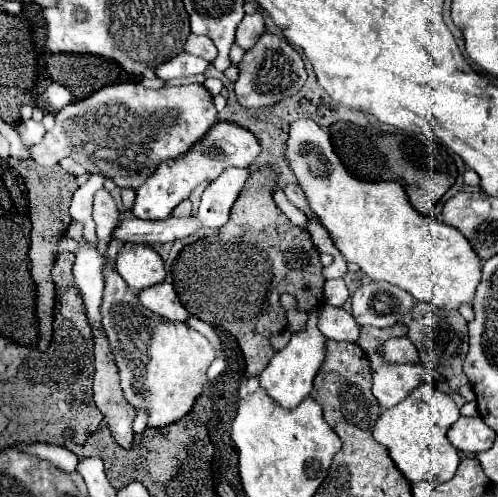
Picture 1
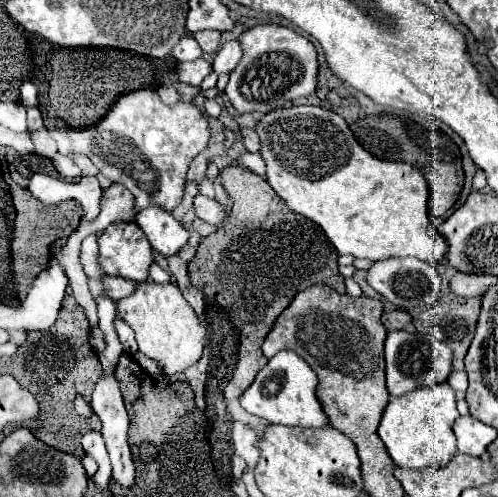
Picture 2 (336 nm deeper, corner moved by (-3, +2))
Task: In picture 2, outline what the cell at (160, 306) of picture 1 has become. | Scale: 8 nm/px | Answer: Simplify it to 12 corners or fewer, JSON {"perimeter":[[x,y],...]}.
{"perimeter":[[103,276],[103,294],[115,302],[135,290],[135,282]]}

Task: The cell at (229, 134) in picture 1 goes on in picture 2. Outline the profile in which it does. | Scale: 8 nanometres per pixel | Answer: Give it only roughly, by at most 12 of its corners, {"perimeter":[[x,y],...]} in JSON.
{"perimeter":[[143,210],[137,224],[165,258],[179,254],[189,232],[171,214]]}

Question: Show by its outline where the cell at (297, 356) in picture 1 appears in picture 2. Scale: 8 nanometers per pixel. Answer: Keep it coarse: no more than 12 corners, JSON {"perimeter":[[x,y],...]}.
{"perimeter":[[277,352],[241,396],[269,424],[323,428],[317,376]]}

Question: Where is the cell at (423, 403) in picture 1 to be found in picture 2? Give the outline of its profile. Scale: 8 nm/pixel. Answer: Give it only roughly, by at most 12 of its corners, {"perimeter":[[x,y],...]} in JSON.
{"perimeter":[[455,390],[391,398],[377,432],[397,466],[457,454]]}

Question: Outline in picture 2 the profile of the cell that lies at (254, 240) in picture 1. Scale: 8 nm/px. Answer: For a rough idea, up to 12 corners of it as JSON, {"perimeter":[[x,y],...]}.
{"perimeter":[[243,166],[233,200],[189,262],[229,312],[235,400],[267,364],[261,344],[293,296],[345,292],[323,230]]}

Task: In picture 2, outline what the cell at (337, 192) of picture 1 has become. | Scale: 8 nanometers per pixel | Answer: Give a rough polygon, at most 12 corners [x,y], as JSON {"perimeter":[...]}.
{"perimeter":[[321,106],[255,126],[265,180],[339,254],[439,264],[429,184]]}

